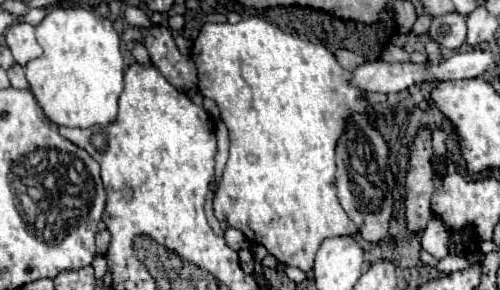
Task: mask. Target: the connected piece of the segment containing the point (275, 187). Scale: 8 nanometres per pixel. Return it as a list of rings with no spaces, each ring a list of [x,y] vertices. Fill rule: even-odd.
[[[246,17],[236,25],[206,23],[190,55],[198,69],[200,93],[216,101],[230,133],[230,157],[214,197],[218,221],[240,229],[250,243],[264,245],[282,263],[310,271],[320,239],[356,233],[356,225],[348,219],[337,197],[335,148],[340,131],[344,131],[344,115],[348,111],[366,111],[368,101],[360,89],[348,83],[348,71],[338,65],[324,45],[284,33],[262,17]]]

